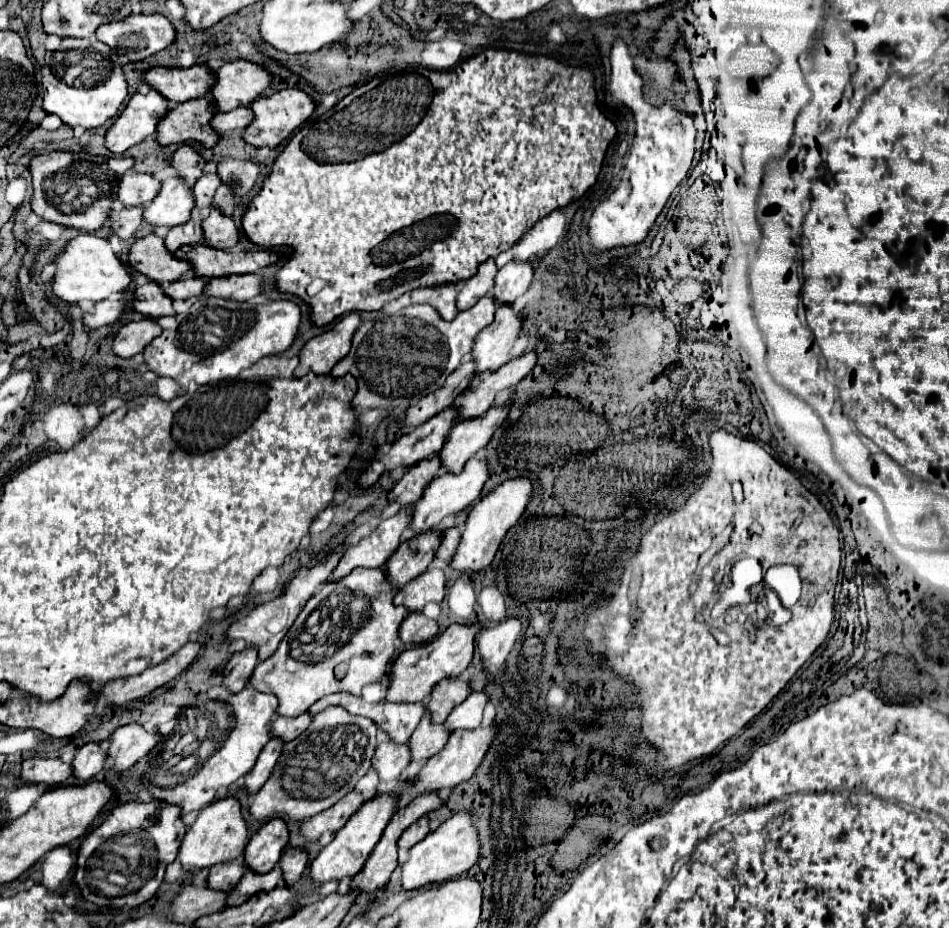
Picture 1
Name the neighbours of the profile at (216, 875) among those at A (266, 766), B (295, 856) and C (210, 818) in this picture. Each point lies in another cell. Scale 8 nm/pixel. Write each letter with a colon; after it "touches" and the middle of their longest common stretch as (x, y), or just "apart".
A: apart
B: apart
C: touches (227, 861)

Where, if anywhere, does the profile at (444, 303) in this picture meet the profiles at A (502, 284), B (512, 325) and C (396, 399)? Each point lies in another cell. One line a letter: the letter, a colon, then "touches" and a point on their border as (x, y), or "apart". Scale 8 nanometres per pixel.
A: apart
B: apart
C: touches (437, 311)

